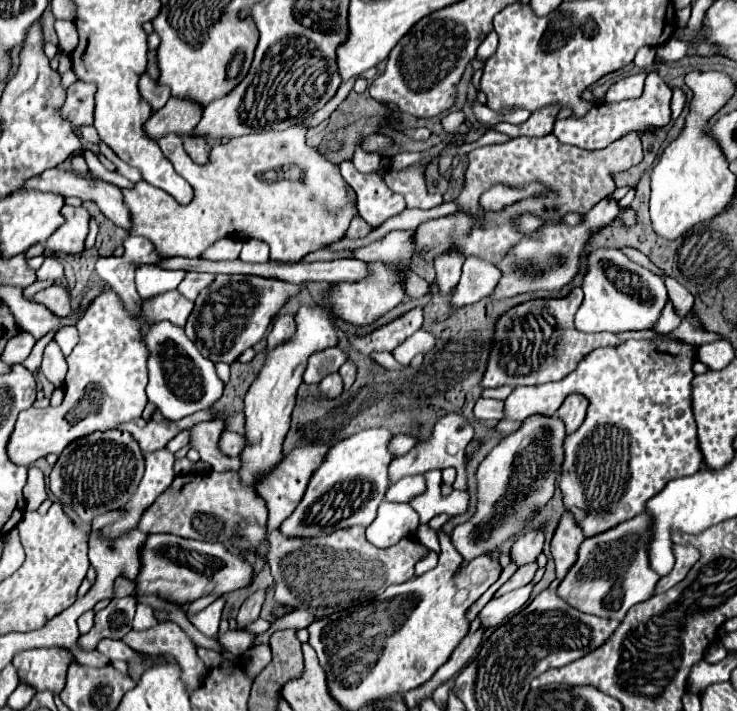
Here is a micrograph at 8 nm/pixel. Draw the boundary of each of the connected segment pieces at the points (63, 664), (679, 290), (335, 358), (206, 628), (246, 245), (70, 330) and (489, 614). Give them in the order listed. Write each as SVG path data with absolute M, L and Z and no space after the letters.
M55 646L23 650L13 664L21 674L21 680L35 690L49 690L59 694L65 686L65 676L71 660L73 656L65 648Z
M663 274L663 278L665 278L665 282L667 282L669 300L671 300L671 304L675 306L677 316L685 318L685 316L689 314L691 306L693 306L693 296L691 296L691 294L689 294L689 292L679 284L679 282L675 282L675 278L667 278L665 274Z
M331 348L331 350L323 350L319 354L313 354L309 358L307 370L305 370L305 384L319 384L325 376L333 374L339 370L339 366L347 360L347 352L341 348Z
M225 598L215 600L213 604L209 604L205 610L201 610L199 614L187 614L187 620L205 636L213 638L219 630L219 620L221 620L221 612L225 608Z
M247 240L247 242L243 242L243 250L241 250L239 258L245 262L267 262L269 260L267 244L259 242L259 240Z
M75 326L63 327L56 332L53 340L61 344L61 351L67 357L79 341L78 331Z
M529 582L529 584L525 584L525 586L517 588L517 590L501 596L501 598L493 598L493 600L481 610L481 614L479 614L481 624L487 626L487 628L489 628L489 626L499 626L507 616L519 612L519 610L529 602L533 586L535 586L535 582Z

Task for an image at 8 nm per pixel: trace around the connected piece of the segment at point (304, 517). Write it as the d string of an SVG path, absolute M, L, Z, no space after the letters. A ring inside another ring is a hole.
M369 428L337 442L329 450L323 466L313 474L301 504L279 530L287 536L319 536L341 528L369 526L389 488L387 468L393 460L389 450L391 438L393 434L387 428Z

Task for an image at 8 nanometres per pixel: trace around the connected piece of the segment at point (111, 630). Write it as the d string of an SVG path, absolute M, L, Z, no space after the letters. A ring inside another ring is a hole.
M133 596L121 598L121 600L111 600L111 604L107 608L103 608L95 614L95 626L89 634L81 636L79 646L83 650L95 650L97 642L103 638L121 640L131 630L135 604L137 604L137 600Z

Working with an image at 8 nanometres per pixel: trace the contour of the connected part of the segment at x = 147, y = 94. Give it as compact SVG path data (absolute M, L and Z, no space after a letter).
M143 74L139 78L139 94L143 94L141 98L145 102L149 102L149 106L151 106L153 112L161 110L167 104L167 100L171 98L171 92L167 90L167 86L159 84L157 80L151 80L149 74Z

